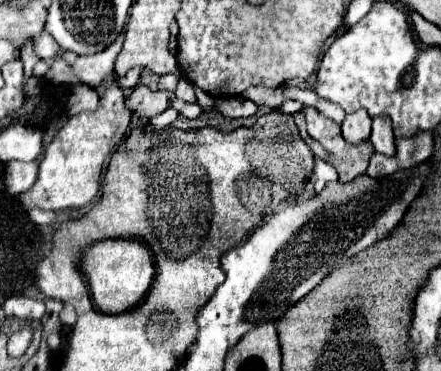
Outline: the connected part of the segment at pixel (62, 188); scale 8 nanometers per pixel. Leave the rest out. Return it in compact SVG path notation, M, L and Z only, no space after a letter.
M110 83L100 99L100 105L94 113L82 111L66 121L66 125L56 133L52 143L44 151L44 159L38 165L36 183L22 195L22 207L38 207L44 211L62 211L68 207L82 207L88 205L100 189L100 177L108 155L116 151L120 145L128 125L130 125L130 111L124 107L124 91Z

